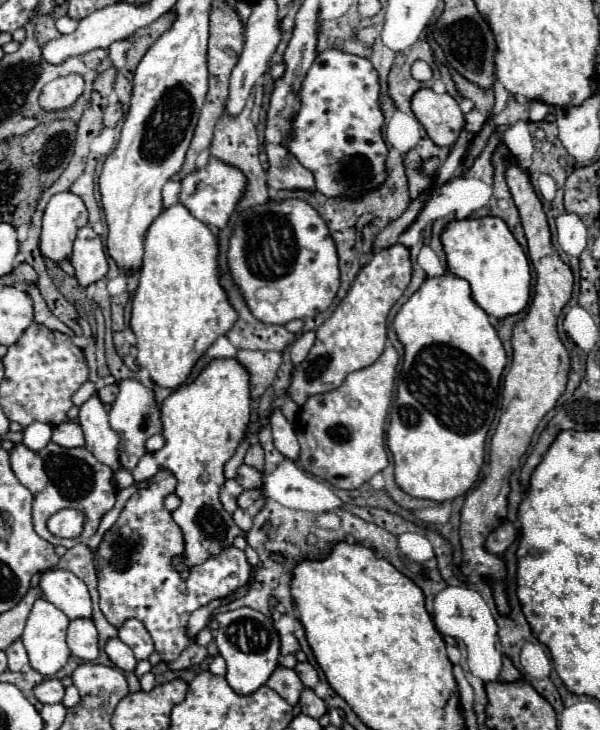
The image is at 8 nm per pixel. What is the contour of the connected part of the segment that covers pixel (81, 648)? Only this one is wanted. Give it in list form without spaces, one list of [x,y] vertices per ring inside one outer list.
[[[76,618],[68,626],[66,642],[74,656],[82,660],[96,660],[98,658],[98,634],[96,626],[90,618]]]

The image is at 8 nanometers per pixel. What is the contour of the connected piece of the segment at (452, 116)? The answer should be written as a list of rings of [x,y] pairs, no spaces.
[[[420,88],[414,92],[410,108],[434,144],[454,146],[464,128],[464,114],[450,94],[436,94],[430,88]]]

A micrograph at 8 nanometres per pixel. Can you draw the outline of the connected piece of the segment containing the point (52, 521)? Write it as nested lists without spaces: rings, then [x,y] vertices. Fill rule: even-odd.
[[[58,510],[58,514],[48,518],[48,530],[60,538],[78,538],[78,534],[82,534],[84,522],[86,516],[82,510]]]

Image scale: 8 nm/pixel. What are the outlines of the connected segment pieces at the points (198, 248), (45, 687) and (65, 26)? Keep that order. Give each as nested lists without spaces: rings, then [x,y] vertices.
[[[174,204],[164,210],[148,228],[144,240],[144,260],[140,270],[140,282],[132,296],[130,328],[136,336],[136,364],[150,372],[150,380],[162,388],[180,388],[198,358],[210,348],[210,344],[228,334],[238,320],[236,310],[228,304],[228,298],[218,282],[218,242],[216,234],[200,220],[196,220],[182,204]]]
[[[48,678],[48,680],[42,680],[38,686],[34,686],[32,694],[34,694],[42,704],[56,704],[56,702],[62,702],[64,686],[62,686],[60,680],[56,680],[56,678]]]
[[[62,16],[56,20],[56,28],[60,34],[72,34],[76,30],[76,26],[78,26],[78,20],[72,20],[68,16]]]

